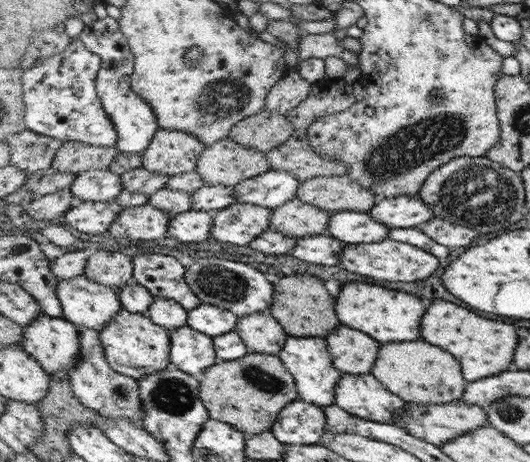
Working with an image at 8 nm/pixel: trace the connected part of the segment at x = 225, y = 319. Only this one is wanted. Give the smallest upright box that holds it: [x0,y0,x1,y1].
[188,303,238,338]

